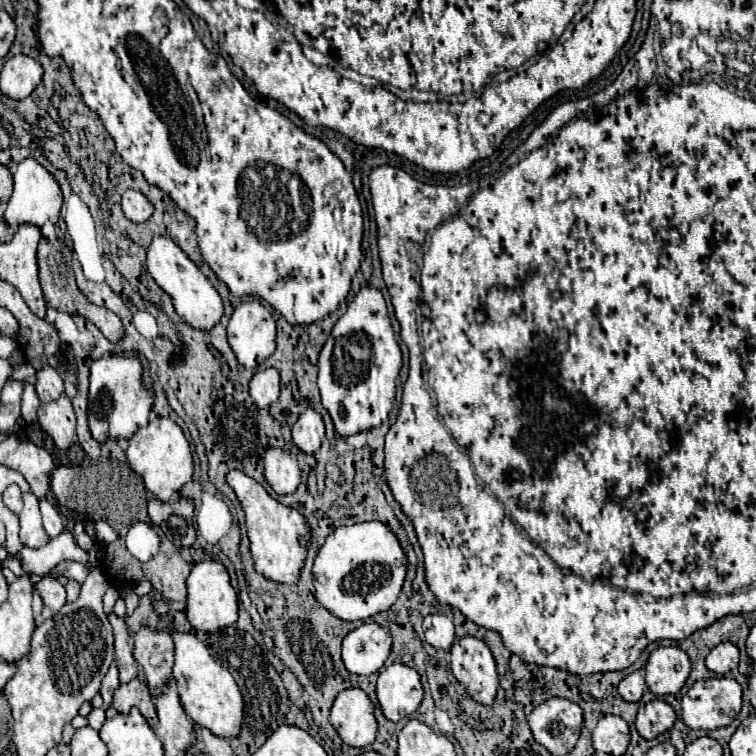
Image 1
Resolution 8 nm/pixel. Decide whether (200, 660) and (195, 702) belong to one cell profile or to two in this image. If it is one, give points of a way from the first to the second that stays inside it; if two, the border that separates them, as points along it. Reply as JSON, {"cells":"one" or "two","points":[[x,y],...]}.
{"cells":"one","points":[[200,681]]}

